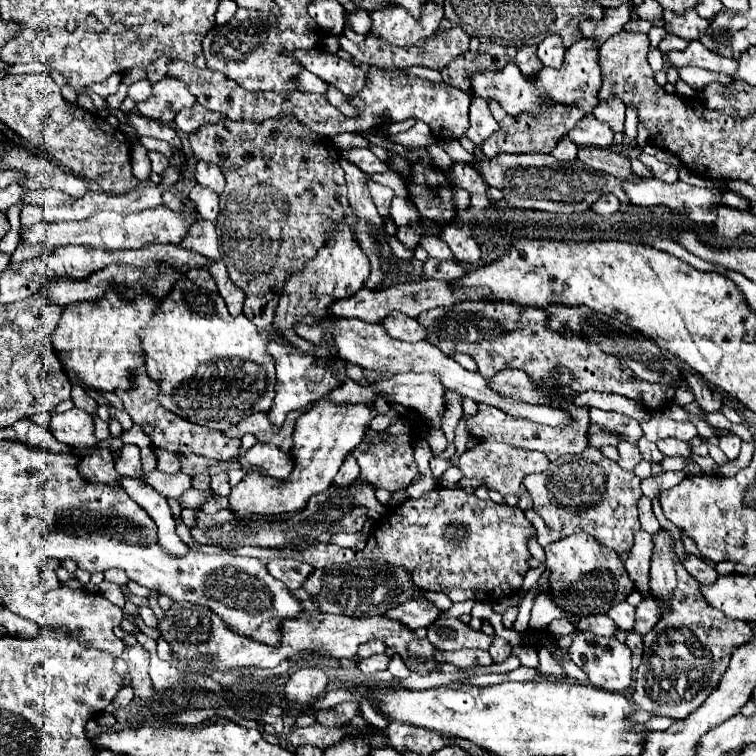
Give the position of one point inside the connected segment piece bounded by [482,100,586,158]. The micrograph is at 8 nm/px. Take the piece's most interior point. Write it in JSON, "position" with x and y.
{"position":[539,132]}

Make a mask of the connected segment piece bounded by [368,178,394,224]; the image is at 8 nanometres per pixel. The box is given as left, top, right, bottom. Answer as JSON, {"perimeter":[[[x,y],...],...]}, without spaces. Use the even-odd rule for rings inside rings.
{"perimeter":[[[368,178],[368,186],[370,186],[370,192],[372,192],[372,200],[378,208],[378,214],[382,218],[382,222],[386,224],[388,218],[390,218],[390,202],[392,202],[392,196],[394,192],[382,184],[376,184],[372,178]]]}

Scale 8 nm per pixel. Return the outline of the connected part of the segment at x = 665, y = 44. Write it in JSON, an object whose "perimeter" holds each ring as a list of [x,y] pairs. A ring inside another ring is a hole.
{"perimeter":[[[668,34],[668,36],[658,44],[658,50],[660,50],[662,54],[672,52],[672,50],[686,50],[688,44],[690,44],[690,40],[682,40],[682,38],[674,36],[674,34]]]}

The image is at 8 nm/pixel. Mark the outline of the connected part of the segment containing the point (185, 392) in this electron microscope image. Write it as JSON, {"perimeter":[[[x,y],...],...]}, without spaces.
{"perimeter":[[[180,280],[174,284],[170,294],[156,308],[148,326],[138,332],[138,338],[146,358],[146,372],[152,380],[160,384],[158,402],[168,412],[174,412],[176,416],[186,418],[188,422],[196,422],[200,426],[208,426],[220,432],[228,430],[230,426],[238,424],[254,412],[268,412],[268,406],[272,406],[274,398],[276,370],[274,358],[268,354],[266,345],[274,340],[282,344],[291,344],[283,338],[278,338],[274,332],[260,334],[246,316],[232,318],[220,294],[202,290],[190,280]]]}

